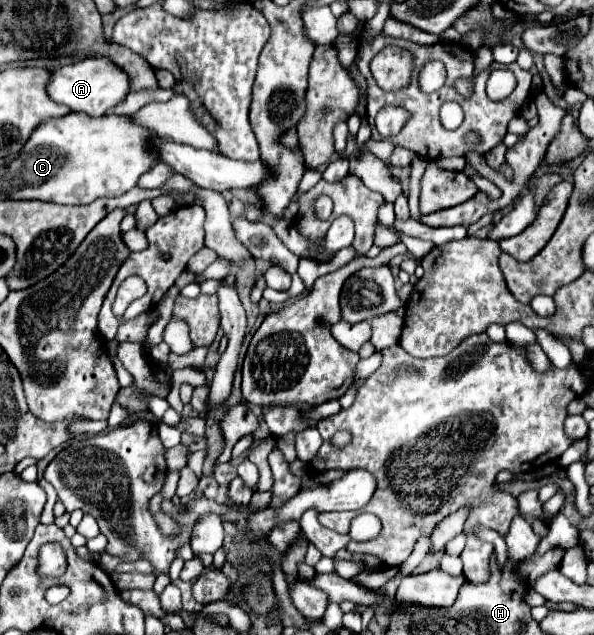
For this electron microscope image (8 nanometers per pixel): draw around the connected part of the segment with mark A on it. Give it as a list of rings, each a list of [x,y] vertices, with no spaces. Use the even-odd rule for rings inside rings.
[[[87,57],[77,63],[63,65],[51,73],[49,85],[47,85],[47,95],[71,111],[81,111],[91,117],[101,117],[109,107],[117,105],[119,101],[125,99],[129,93],[129,83],[125,73],[117,69],[107,57]]]

